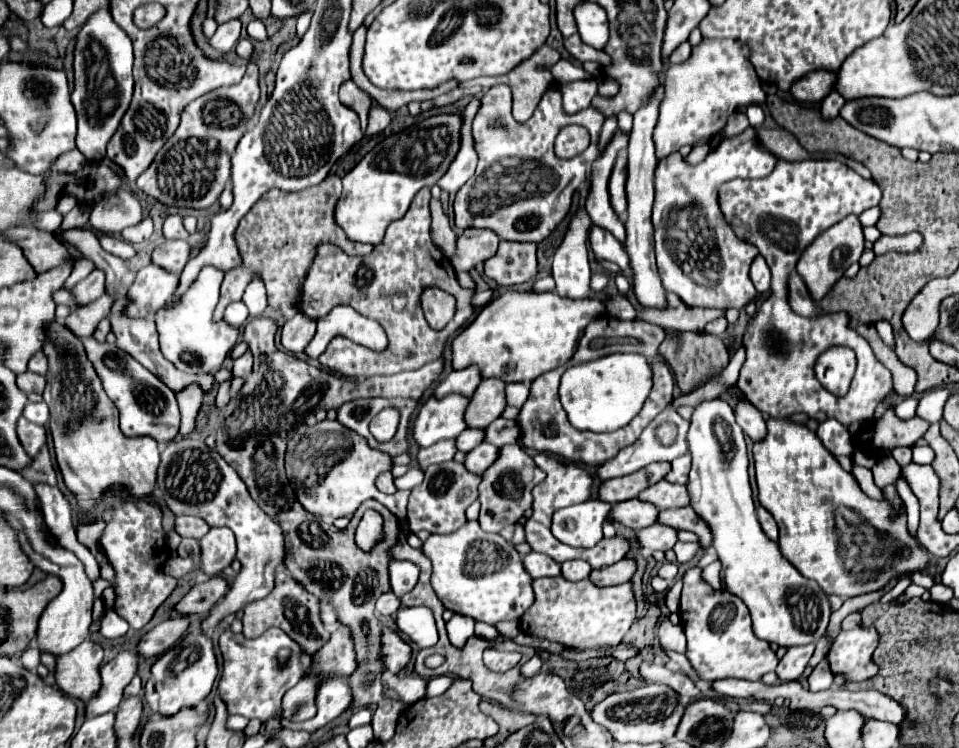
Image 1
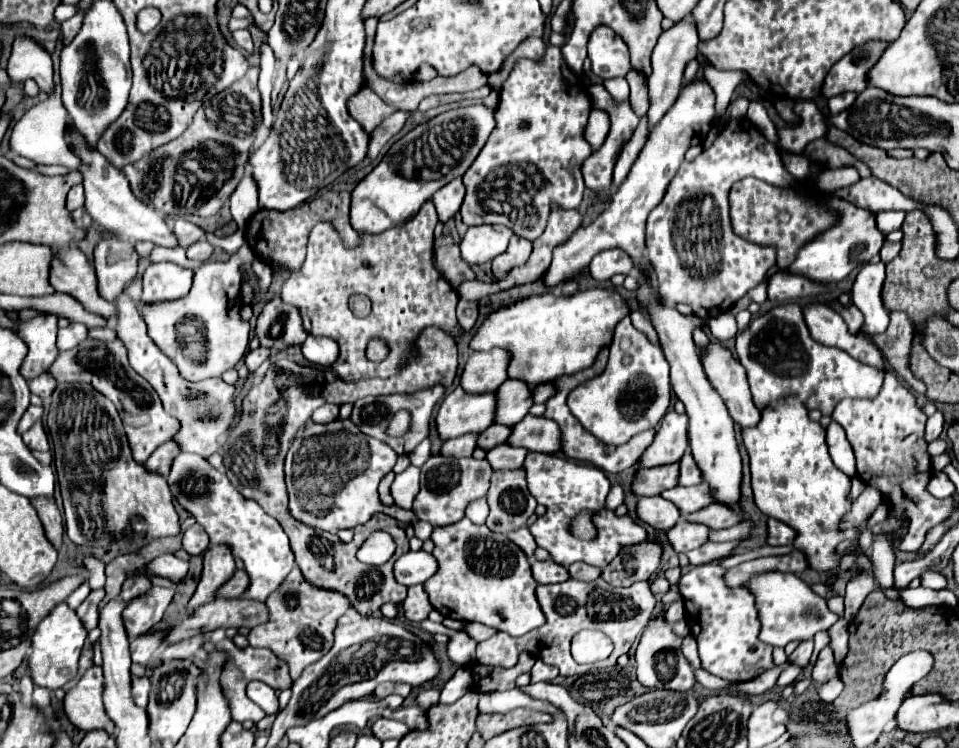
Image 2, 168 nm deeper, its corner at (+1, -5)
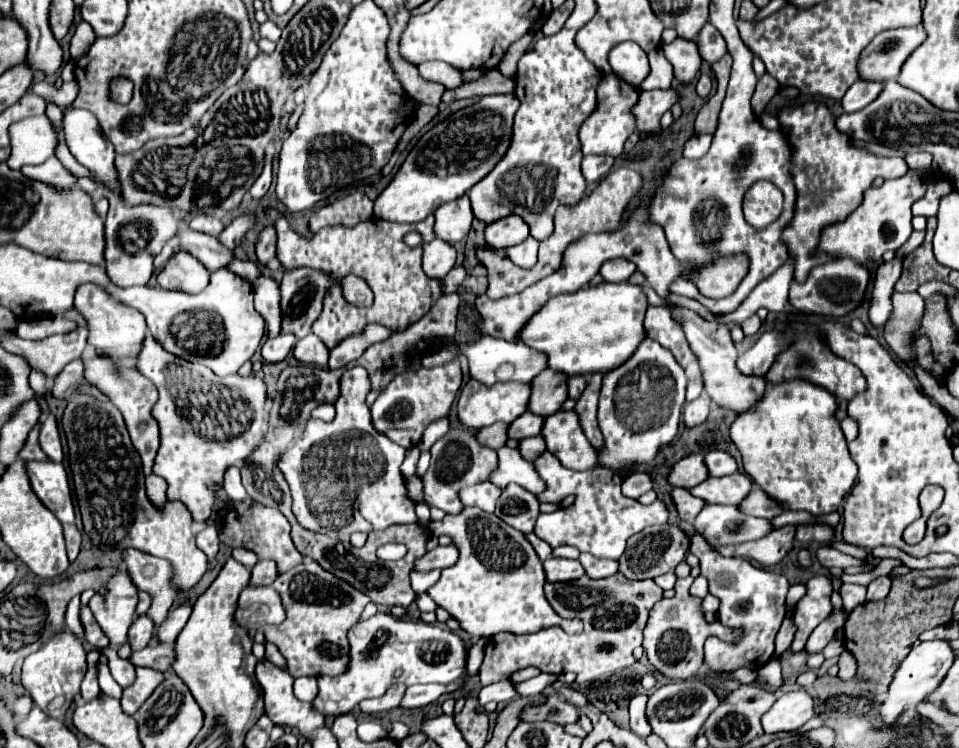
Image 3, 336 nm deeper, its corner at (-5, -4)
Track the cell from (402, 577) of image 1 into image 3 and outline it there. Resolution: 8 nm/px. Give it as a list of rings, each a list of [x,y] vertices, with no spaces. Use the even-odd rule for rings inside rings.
[[[447,545],[447,547],[435,547],[433,551],[427,551],[423,557],[419,557],[415,561],[415,569],[419,569],[421,573],[423,571],[431,571],[431,569],[445,569],[445,567],[451,567],[457,563],[457,557],[459,553],[455,551],[453,545]]]

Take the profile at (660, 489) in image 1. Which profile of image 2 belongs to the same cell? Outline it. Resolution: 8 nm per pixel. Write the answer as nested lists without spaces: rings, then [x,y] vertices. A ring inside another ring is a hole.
[[[707,482],[703,484],[697,484],[697,486],[677,486],[677,488],[671,488],[671,490],[665,490],[661,496],[665,496],[667,500],[673,500],[673,504],[677,504],[677,508],[681,512],[697,512],[709,504],[715,502],[713,498],[713,492],[711,492],[711,486]]]

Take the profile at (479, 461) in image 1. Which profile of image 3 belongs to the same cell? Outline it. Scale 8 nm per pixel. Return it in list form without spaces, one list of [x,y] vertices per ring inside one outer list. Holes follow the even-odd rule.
[[[541,435],[537,437],[527,437],[527,439],[521,439],[519,441],[519,453],[523,455],[523,459],[527,461],[535,461],[543,451],[545,451],[545,441]]]

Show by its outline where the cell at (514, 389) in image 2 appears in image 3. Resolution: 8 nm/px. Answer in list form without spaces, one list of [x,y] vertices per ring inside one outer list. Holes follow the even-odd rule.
[[[541,371],[541,375],[531,381],[531,403],[527,405],[527,411],[543,417],[559,411],[561,403],[567,399],[565,381],[567,375],[559,371]]]

